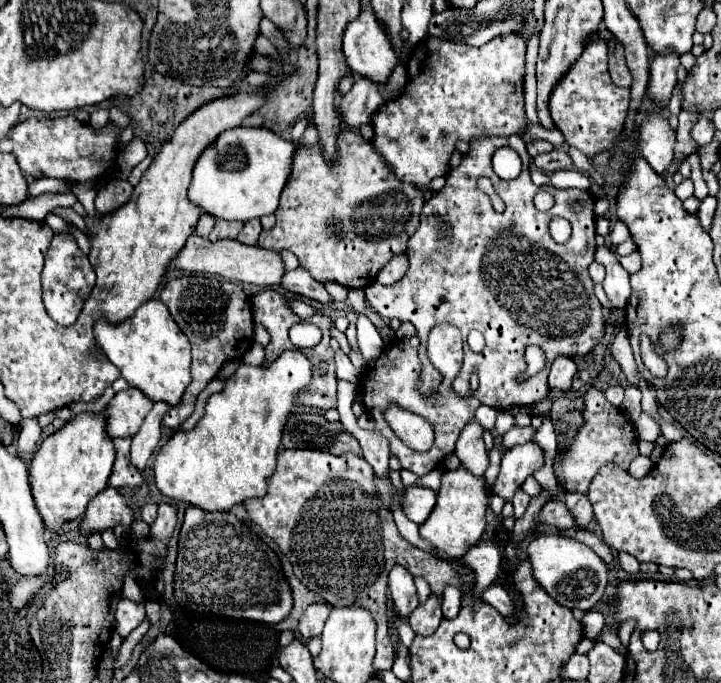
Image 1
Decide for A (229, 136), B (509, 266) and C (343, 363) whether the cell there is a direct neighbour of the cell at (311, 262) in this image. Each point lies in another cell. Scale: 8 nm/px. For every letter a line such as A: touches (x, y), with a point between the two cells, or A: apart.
A: touches (285, 182)
B: touches (416, 229)
C: apart

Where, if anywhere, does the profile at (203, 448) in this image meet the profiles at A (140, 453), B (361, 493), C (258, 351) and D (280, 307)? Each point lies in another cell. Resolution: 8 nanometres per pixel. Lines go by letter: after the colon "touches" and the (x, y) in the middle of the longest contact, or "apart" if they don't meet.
A: touches (155, 450)
B: touches (267, 479)
C: touches (250, 364)
D: touches (279, 356)

